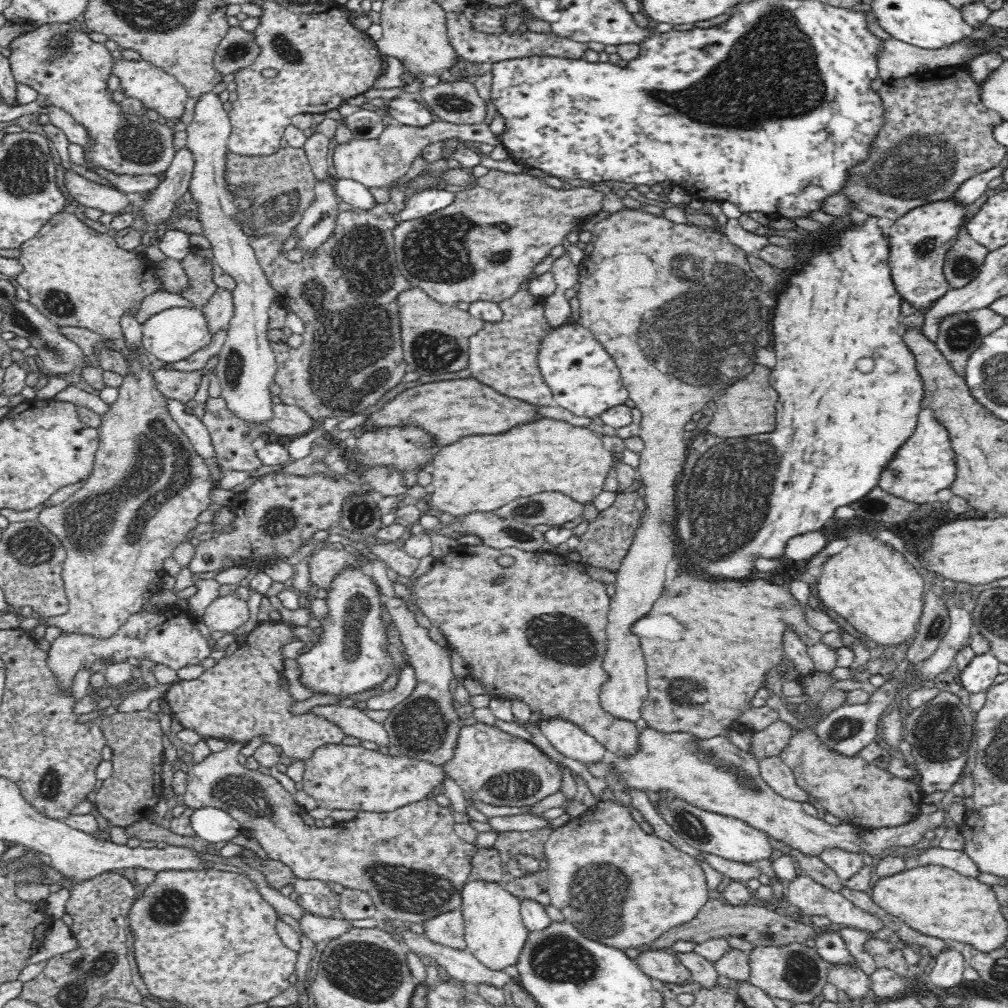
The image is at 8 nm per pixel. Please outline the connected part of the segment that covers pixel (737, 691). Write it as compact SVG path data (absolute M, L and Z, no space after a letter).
M683 563L677 570L676 578L673 578L672 584L660 594L658 602L654 602L654 608L650 610L650 614L644 614L642 618L638 618L632 625L631 631L638 637L640 650L646 663L646 674L648 681L648 696L641 706L641 718L644 718L651 729L667 732L667 733L688 733L697 739L707 738L726 738L728 730L742 730L740 724L736 722L736 716L740 716L742 712L748 709L746 702L750 700L762 686L764 686L764 676L780 667L780 660L786 658L783 649L784 630L791 626L799 637L807 644L812 646L820 641L822 633L814 630L806 623L804 612L795 597L790 593L788 585L766 584L764 580L748 580L748 582L714 582L694 570L688 570L688 563Z

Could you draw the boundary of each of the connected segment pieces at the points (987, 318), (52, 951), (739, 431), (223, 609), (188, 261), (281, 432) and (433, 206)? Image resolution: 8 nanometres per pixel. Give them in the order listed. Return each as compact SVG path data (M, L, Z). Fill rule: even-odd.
M982 308L976 312L950 316L942 322L935 345L957 376L965 378L972 352L988 334L1005 324L1004 318L990 308Z
M59 920L50 921L43 943L37 947L35 953L26 961L26 965L37 964L42 960L48 960L59 954L64 954L76 948L76 939L74 939L73 931Z
M756 366L746 378L738 380L736 384L732 384L726 389L722 396L718 396L716 400L716 414L711 416L710 424L704 430L710 430L722 441L724 438L740 438L752 436L752 434L764 434L776 428L776 398L778 394L774 392L774 388L768 384L768 376L770 370L766 366Z
M223 592L214 602L210 602L201 616L209 630L233 631L246 624L250 610L246 600L236 598L229 592Z
M192 247L182 260L178 260L189 283L187 290L176 294L188 300L196 309L208 306L212 296L219 289L213 279L214 263L203 254L203 250L202 248Z
M274 403L272 404L272 418L264 424L270 432L279 436L300 436L313 430L313 416L299 406Z
M445 187L418 190L413 197L405 201L405 206L398 212L392 212L396 224L432 214L436 210L446 208L454 200L454 190Z

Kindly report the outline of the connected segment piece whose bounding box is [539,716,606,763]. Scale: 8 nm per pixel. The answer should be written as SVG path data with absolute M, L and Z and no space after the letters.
M550 716L539 725L554 748L578 762L598 762L604 758L605 746L577 724Z

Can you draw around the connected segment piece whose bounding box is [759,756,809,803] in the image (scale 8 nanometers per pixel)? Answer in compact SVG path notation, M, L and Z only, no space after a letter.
M779 756L760 759L759 770L768 787L779 796L800 803L809 800L809 794L798 787L792 770Z

